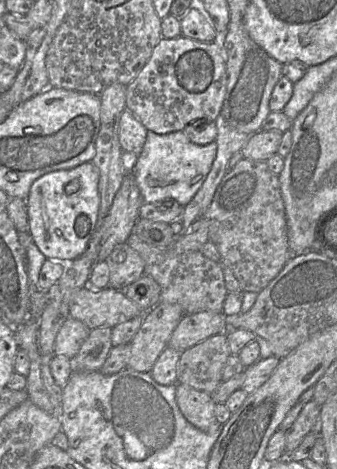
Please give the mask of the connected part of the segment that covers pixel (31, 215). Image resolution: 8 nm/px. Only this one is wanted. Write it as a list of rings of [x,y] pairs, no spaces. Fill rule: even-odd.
[[[92,162],[83,163],[72,169],[47,173],[33,182],[26,199],[29,232],[46,259],[68,262],[84,253],[98,220],[98,182],[99,172]],[[74,180],[79,181],[80,188],[67,195],[65,187]]]

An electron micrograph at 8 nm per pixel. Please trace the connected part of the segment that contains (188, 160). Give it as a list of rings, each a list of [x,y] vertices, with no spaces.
[[[183,131],[168,134],[147,132],[146,142],[131,172],[144,203],[173,199],[186,206],[203,185],[217,153],[216,142],[207,145],[192,143]]]

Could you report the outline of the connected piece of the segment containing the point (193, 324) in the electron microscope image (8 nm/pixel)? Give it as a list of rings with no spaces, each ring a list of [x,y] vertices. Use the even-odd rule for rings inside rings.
[[[223,312],[185,314],[174,329],[167,346],[183,352],[213,335],[228,331],[228,318]]]

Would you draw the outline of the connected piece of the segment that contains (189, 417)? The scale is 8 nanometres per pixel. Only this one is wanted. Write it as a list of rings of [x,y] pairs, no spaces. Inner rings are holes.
[[[177,383],[176,402],[186,420],[199,430],[206,433],[220,431],[222,424],[215,417],[216,403],[210,394]]]

